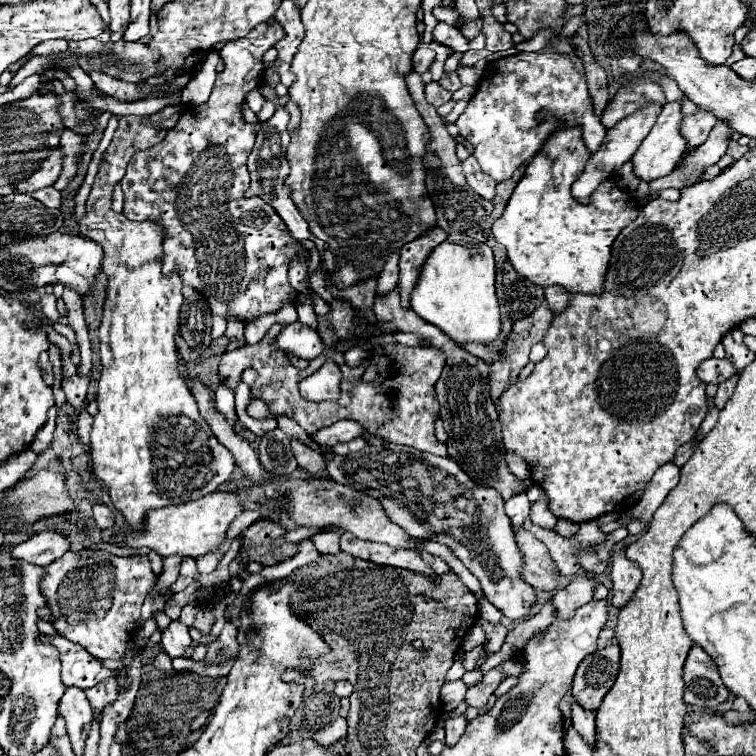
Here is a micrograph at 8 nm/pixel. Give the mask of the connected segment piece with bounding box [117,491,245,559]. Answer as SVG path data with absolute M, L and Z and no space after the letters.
M215 491L203 495L197 501L167 506L148 511L145 515L145 533L135 535L127 529L127 537L117 537L117 541L125 541L129 547L149 547L157 551L161 557L183 555L183 557L201 557L219 549L219 545L227 539L227 529L235 517L245 511L241 499L233 491Z

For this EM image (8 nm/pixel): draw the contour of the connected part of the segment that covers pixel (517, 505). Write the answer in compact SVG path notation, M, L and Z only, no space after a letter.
M519 491L517 495L513 495L511 499L505 501L505 513L509 515L511 523L513 523L513 529L515 527L521 527L523 521L529 517L529 501L527 501L527 493L525 491Z

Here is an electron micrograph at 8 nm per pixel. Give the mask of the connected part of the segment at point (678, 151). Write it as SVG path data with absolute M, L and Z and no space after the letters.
M671 101L671 103L663 105L661 115L657 117L657 123L649 131L649 135L645 137L645 141L641 143L641 147L637 149L637 153L633 155L633 173L639 179L653 181L653 179L659 179L663 175L669 175L675 169L677 161L681 159L681 155L687 149L685 137L681 135L681 119L683 119L681 101Z

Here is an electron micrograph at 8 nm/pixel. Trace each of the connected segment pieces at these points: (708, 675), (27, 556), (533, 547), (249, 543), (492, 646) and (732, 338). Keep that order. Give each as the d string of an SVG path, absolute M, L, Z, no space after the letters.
M693 645L683 667L685 703L697 709L715 709L729 697L729 689L723 685L717 665L699 647Z
M57 529L41 531L31 535L27 541L13 547L13 557L35 563L35 565L49 565L59 559L65 551L69 551L69 537Z
M525 529L515 531L515 541L523 559L521 579L525 579L535 589L553 591L557 587L555 579L559 575L559 569L551 559L547 547Z
M259 519L249 529L245 529L241 549L247 551L249 561L275 565L277 561L297 553L295 543L285 543L283 535L285 535L285 529L281 525Z
M481 621L483 623L483 629L485 629L485 633L487 633L487 653L495 653L495 651L499 651L501 649L501 645L503 645L503 639L505 639L505 635L507 635L507 629L503 627L503 625L497 625L497 627L493 627L493 625L489 625L487 621Z
M733 329L733 331L729 331L725 337L723 337L723 341L721 341L723 345L725 345L725 357L735 365L735 369L743 369L743 367L747 367L753 359L755 359L755 353L751 353L747 347L745 347L745 343L743 343L743 333L741 333L741 329Z

